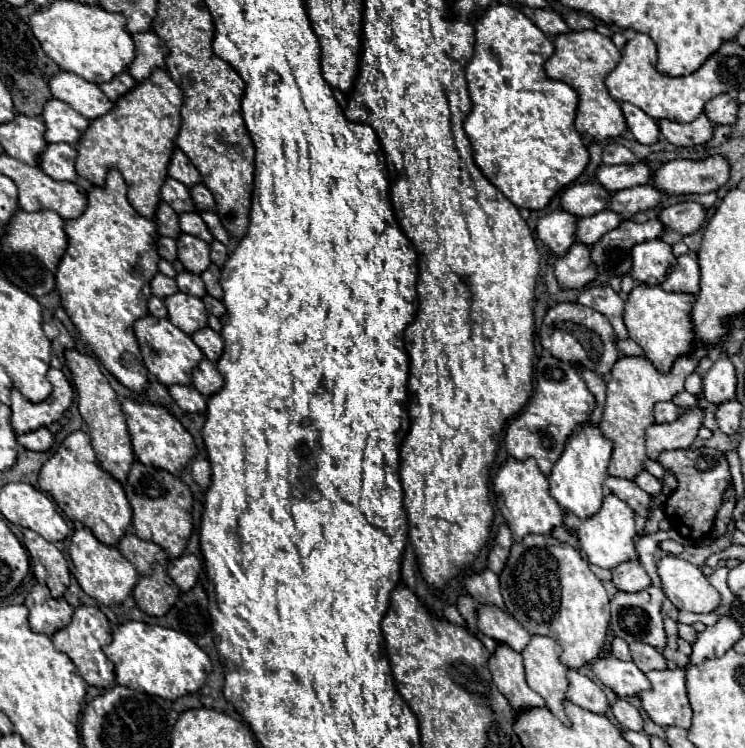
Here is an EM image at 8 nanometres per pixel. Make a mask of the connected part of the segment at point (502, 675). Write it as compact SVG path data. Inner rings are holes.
M498 644L488 660L488 668L498 690L508 698L512 708L518 712L522 708L546 706L542 698L526 686L522 654L506 644Z

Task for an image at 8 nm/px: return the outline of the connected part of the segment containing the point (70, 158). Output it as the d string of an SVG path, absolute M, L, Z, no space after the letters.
M48 144L40 154L40 168L54 180L74 182L78 178L74 170L76 148L72 144Z

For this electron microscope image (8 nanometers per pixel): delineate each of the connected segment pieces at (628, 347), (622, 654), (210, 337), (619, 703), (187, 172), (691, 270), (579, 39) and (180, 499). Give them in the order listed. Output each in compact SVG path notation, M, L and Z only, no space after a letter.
M616 340L616 346L618 346L618 350L624 354L624 356L640 356L642 354L642 348L634 342L634 340Z
M614 638L610 644L610 654L618 660L630 660L630 652L628 652L628 644L622 638Z
M202 328L198 332L192 334L194 342L198 344L198 348L204 352L204 356L210 360L210 362L218 362L222 350L224 350L224 342L222 342L222 336L218 332L214 332L212 328Z
M616 698L616 702L612 704L612 714L616 716L616 720L622 726L626 726L630 730L636 730L636 732L642 730L642 716L640 716L638 708L632 706L630 702L626 702L624 698Z
M174 148L174 154L172 154L172 160L170 160L170 164L168 164L168 174L174 178L174 180L178 180L178 182L182 182L184 186L194 186L194 184L198 184L202 178L200 178L200 174L198 174L198 170L192 166L192 162L188 160L188 156L180 150L180 148Z
M682 254L676 260L674 270L668 274L668 278L660 284L666 292L684 292L684 294L698 294L698 280L700 270L698 262L692 254Z
M580 30L566 32L554 36L554 54L544 64L546 76L550 80L560 80L572 86L578 94L578 110L576 110L576 130L590 142L600 142L606 138L620 136L626 132L626 122L620 110L620 104L610 98L604 88L604 78L614 70L620 60L620 50L608 36L598 34L596 30Z
M134 462L126 482L122 484L126 498L132 506L132 528L134 534L142 540L150 540L156 542L158 546L162 546L170 558L178 558L184 548L186 542L192 534L192 494L188 490L188 486L172 476L166 470L154 468L154 466L146 466L142 462Z

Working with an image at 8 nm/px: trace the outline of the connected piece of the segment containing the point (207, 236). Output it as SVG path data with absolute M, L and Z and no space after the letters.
M182 212L180 214L180 230L186 232L186 234L194 234L194 236L202 238L208 244L214 240L212 234L208 232L206 224L202 222L202 218L200 218L198 212Z

